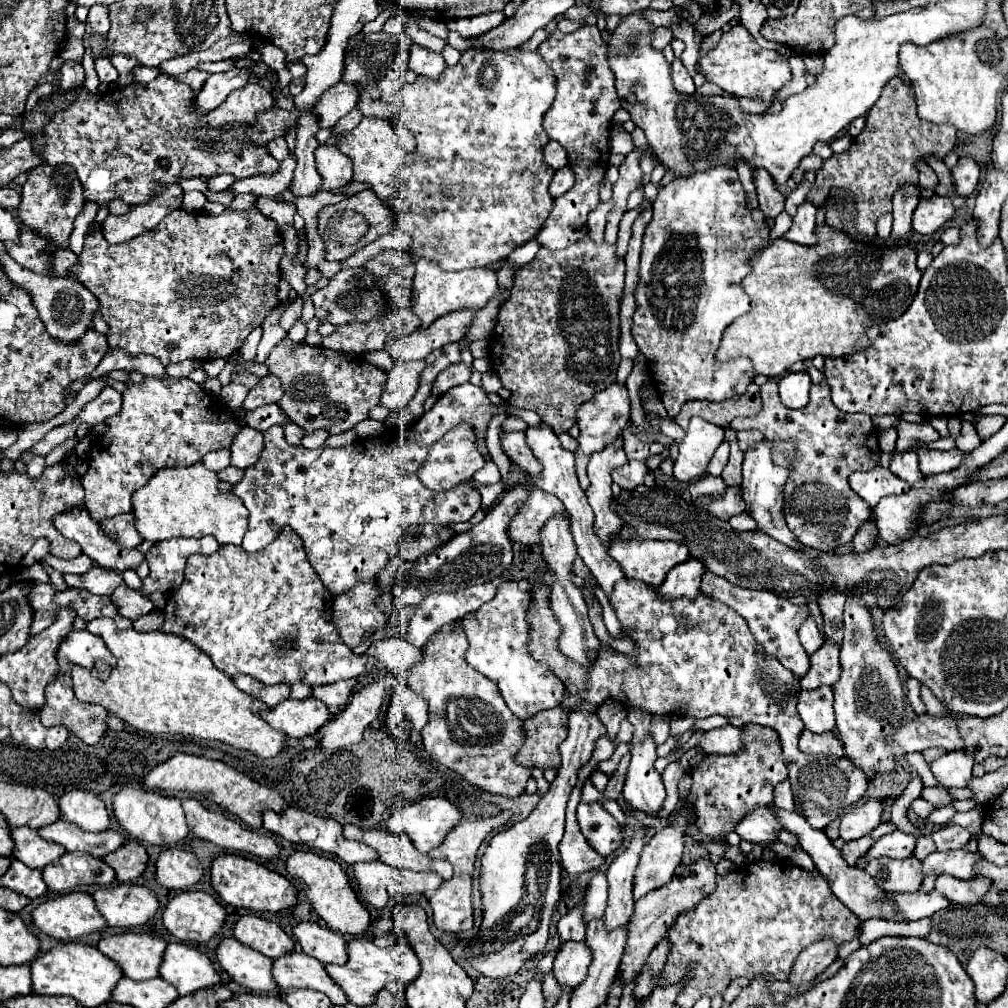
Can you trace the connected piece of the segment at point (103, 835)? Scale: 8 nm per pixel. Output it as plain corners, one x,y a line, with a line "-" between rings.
59,818
57,822
43,826
37,830
43,840
55,842
63,846
67,852
83,852
93,858
103,858
109,852
115,852
121,844
125,844
125,836
113,830
103,830
103,832
85,832
79,826

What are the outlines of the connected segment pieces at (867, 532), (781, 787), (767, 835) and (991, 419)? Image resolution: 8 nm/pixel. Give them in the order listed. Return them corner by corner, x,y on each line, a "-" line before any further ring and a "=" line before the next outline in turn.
867,520
867,524
863,524
863,528
859,528
857,536
849,544
835,550
835,554
841,556
841,554
851,554
851,552
867,552
873,546
877,546
877,536
879,536
879,532
877,532
875,522
=
785,780
781,784
775,786
775,798
773,798
773,804
777,808
783,808
783,810
793,810
795,804
793,804
793,794
791,794
791,782
=
767,806
753,808
743,820
739,820
739,824
735,824
735,832
749,842
773,842
781,828
783,826
=
983,416
983,418
975,418
975,420
977,420
977,432
981,438
993,436
1005,424
1003,416

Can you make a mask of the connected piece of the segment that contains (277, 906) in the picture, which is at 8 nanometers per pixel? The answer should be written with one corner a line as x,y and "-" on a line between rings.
221,854
211,862
211,884
227,904
237,908
249,908
255,912
279,912
297,904
295,888
285,876
271,872
265,866
239,854

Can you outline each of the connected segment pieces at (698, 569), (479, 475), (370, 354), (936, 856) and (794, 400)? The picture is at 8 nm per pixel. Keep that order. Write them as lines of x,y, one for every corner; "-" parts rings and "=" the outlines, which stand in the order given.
689,558
687,562
675,566
669,570
665,582
657,588
657,594
663,600
675,600
675,598
695,598
699,594
699,582
705,568
699,560
=
488,453
483,454
485,458
485,465
481,470
478,470
473,479
481,484
493,484
501,479
498,467
491,460
=
365,350
363,356
377,368
383,368
385,372
393,368
393,360
391,360
391,356
387,356
387,350
=
951,850
951,852
933,852
921,862
921,876
925,878
931,872
949,874
961,880
973,876
973,864
979,860
979,852
971,854
965,850
=
801,372
801,374
785,374
779,380
779,396
781,396
781,402
787,408
791,408
791,410
803,408
809,402
809,388
811,388
811,378
809,378
807,372

